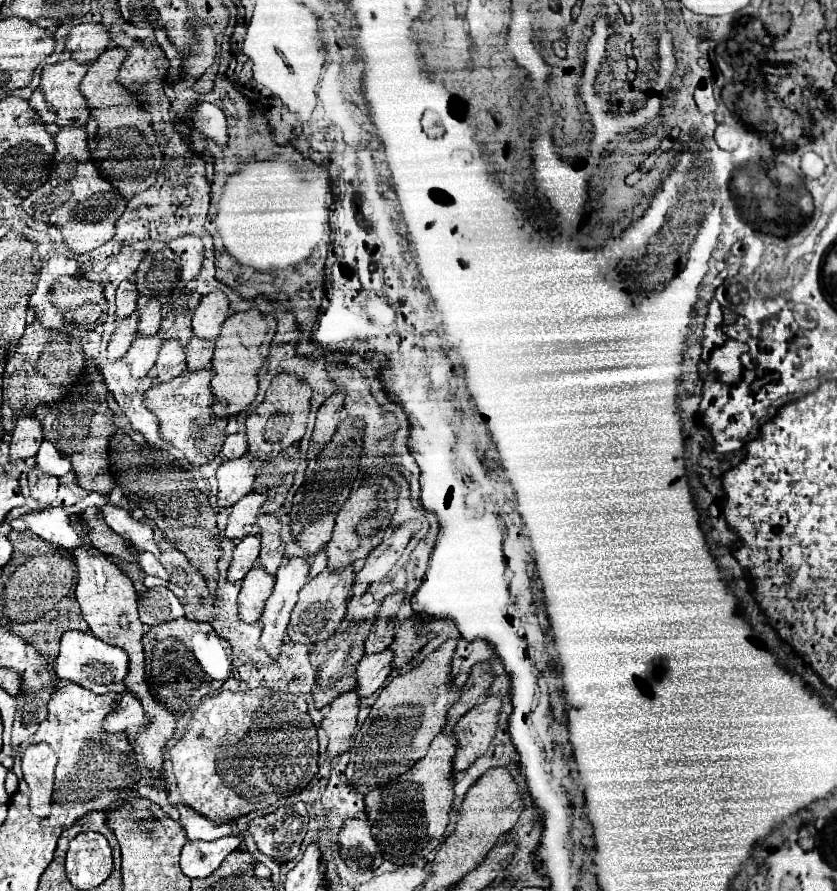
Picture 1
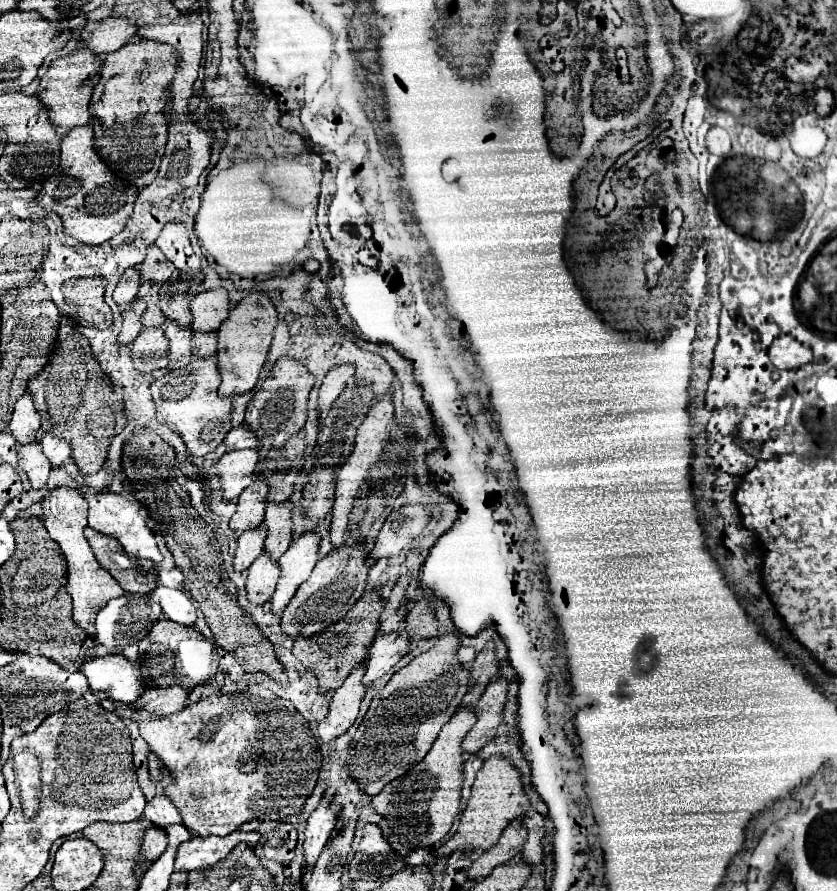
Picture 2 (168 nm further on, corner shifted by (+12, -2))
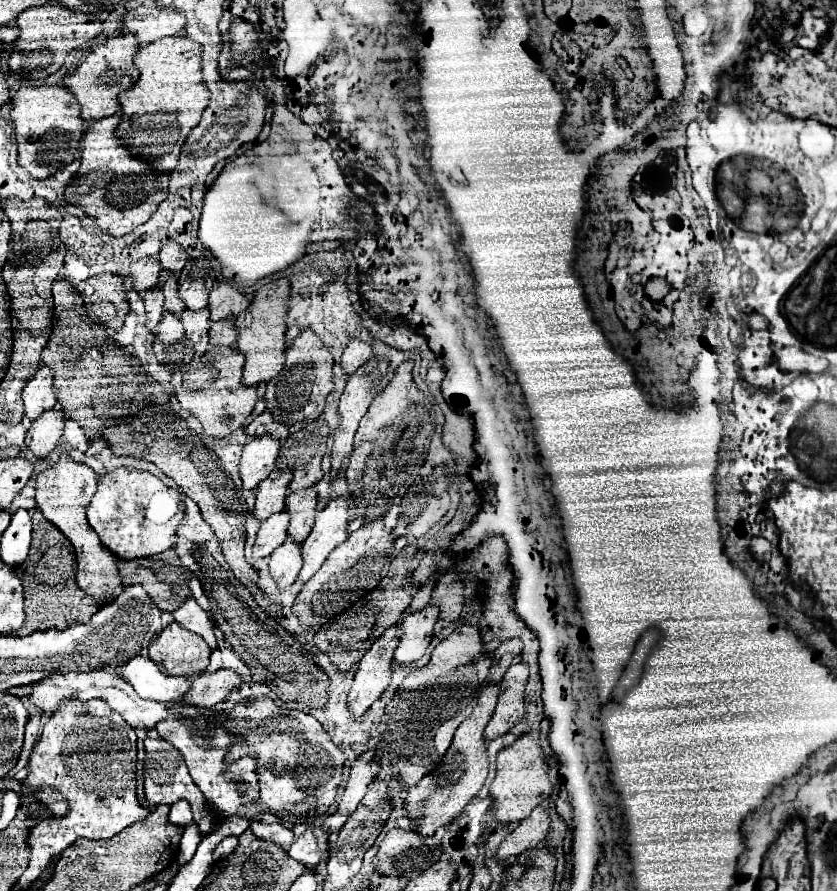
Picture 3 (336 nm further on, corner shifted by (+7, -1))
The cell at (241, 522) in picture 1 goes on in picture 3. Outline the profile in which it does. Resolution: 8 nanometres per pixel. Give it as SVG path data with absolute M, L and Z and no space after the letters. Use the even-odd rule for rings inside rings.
M273 470L259 486L257 486L257 500L255 510L251 512L257 520L267 520L269 516L281 512L285 508L287 486L291 482L289 470Z

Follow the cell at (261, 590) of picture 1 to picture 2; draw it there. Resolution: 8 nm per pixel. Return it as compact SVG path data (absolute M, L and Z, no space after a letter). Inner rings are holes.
M262 553L248 569L248 579L246 579L248 601L252 605L266 603L272 597L278 579L280 579L278 561L268 557L268 553Z

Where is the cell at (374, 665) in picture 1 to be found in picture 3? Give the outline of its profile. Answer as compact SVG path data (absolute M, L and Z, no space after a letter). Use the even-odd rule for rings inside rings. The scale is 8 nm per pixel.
M425 606L421 612L413 612L397 624L401 636L399 646L393 652L393 662L407 664L419 660L425 654L437 624L437 614L437 606Z

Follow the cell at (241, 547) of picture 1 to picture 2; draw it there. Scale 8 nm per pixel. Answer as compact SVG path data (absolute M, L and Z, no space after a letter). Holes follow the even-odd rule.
M264 525L244 531L238 539L238 551L236 551L236 561L234 561L234 569L236 571L246 571L248 565L252 565L252 561L264 553L264 533L268 533L264 529Z

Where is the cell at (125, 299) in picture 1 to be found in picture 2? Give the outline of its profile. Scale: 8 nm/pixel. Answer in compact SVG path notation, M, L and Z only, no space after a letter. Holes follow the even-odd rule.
M134 267L126 269L124 275L122 275L120 281L118 281L116 291L114 291L114 301L116 301L120 307L124 307L128 301L134 301L140 283L142 283L142 281L140 281L138 269L134 269Z

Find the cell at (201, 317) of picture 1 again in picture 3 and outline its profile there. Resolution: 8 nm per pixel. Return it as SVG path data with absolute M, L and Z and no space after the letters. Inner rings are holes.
M215 284L209 294L207 310L211 312L211 320L231 320L237 318L249 306L249 298L243 296L239 290L231 288L229 284Z

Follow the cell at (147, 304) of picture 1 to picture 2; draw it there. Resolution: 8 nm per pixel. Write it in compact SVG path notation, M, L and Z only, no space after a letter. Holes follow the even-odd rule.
M142 291L140 299L144 299L144 301L148 303L148 309L146 309L144 317L142 317L142 323L144 323L146 327L148 327L148 325L162 325L162 323L166 321L166 317L164 317L162 309L158 307L158 295L156 295L156 293L146 295L146 293Z

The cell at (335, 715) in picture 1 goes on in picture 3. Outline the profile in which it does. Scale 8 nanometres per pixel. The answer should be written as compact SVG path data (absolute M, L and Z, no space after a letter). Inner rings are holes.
M397 626L387 628L373 646L365 652L363 660L357 666L351 692L347 696L347 708L351 716L361 716L369 706L383 694L389 686L393 664L393 648L397 648Z

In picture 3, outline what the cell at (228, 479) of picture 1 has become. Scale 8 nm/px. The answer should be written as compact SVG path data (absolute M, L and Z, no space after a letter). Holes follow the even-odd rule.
M269 436L253 438L243 446L241 462L239 462L239 476L243 480L243 490L253 490L261 480L269 476L275 466L275 458L279 452L279 440Z

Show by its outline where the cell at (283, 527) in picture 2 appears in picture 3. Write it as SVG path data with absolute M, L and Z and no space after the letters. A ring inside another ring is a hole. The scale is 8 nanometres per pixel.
M313 488L291 492L285 500L285 512L289 514L289 538L295 542L303 542L305 536L311 532L315 522L315 506L317 506L317 492Z

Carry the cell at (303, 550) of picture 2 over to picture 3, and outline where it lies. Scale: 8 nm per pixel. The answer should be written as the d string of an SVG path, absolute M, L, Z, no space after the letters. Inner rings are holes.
M345 498L331 500L315 518L315 526L301 542L301 556L303 568L297 576L301 584L305 584L325 562L329 552L339 546L347 538L347 502Z

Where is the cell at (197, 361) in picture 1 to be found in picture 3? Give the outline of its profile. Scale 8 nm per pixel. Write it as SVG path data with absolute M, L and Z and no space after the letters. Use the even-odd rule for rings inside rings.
M233 320L213 322L209 328L209 344L211 346L233 346L235 344L235 322Z

